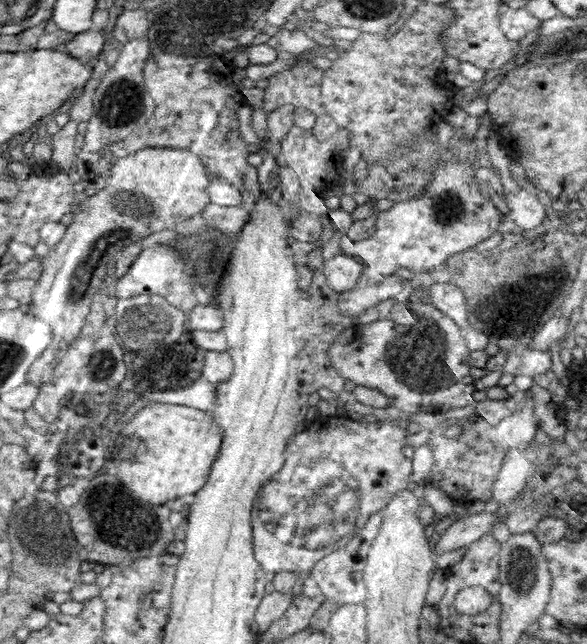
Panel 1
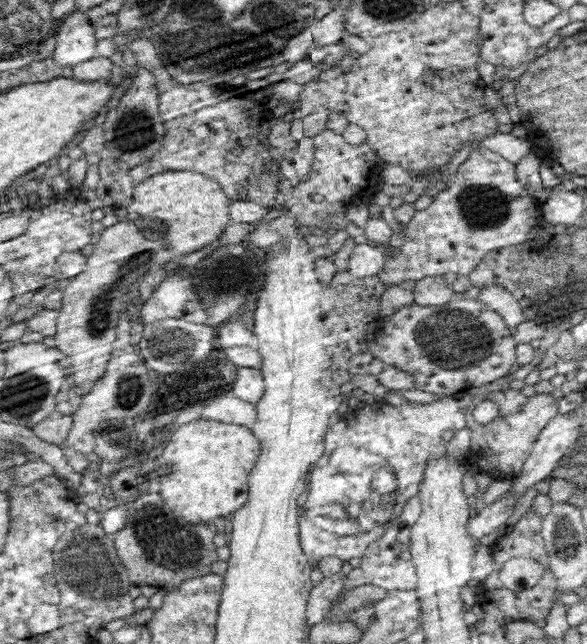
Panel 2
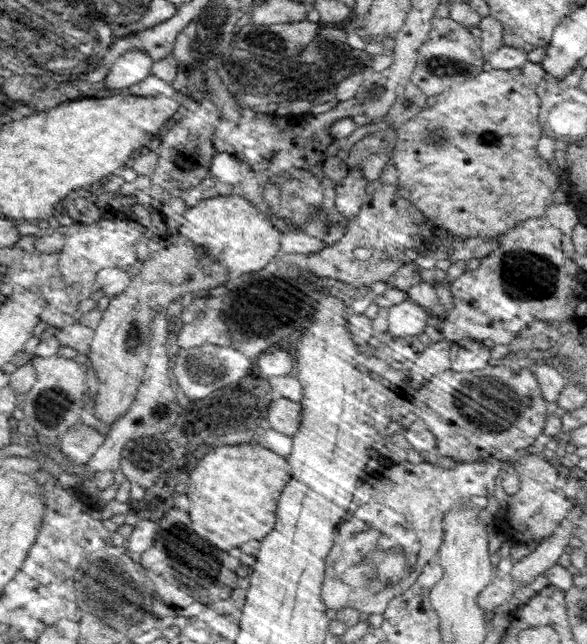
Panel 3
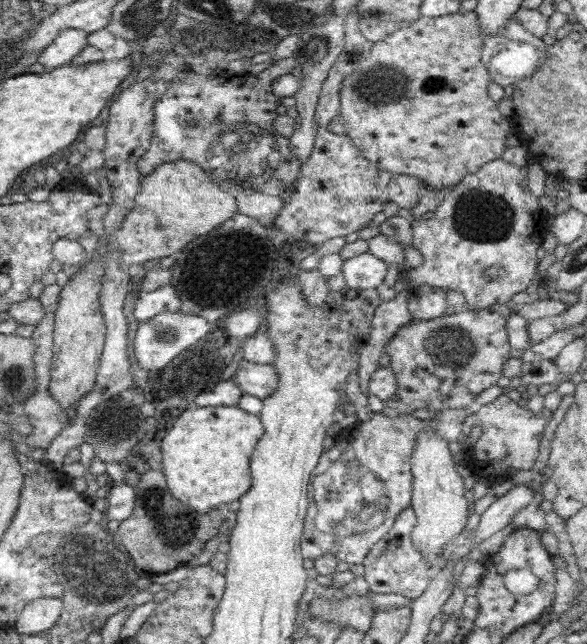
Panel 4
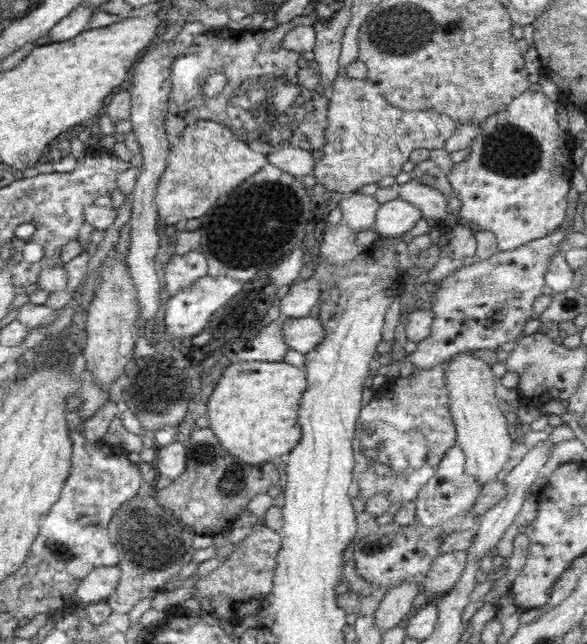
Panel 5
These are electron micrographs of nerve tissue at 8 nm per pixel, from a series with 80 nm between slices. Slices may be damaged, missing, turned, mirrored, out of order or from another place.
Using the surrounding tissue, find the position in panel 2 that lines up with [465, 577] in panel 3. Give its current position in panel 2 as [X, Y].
[442, 513]

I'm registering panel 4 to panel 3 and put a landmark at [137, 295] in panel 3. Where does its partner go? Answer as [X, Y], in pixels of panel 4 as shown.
[95, 266]

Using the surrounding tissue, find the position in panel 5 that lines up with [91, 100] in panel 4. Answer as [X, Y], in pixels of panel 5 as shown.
[111, 65]

